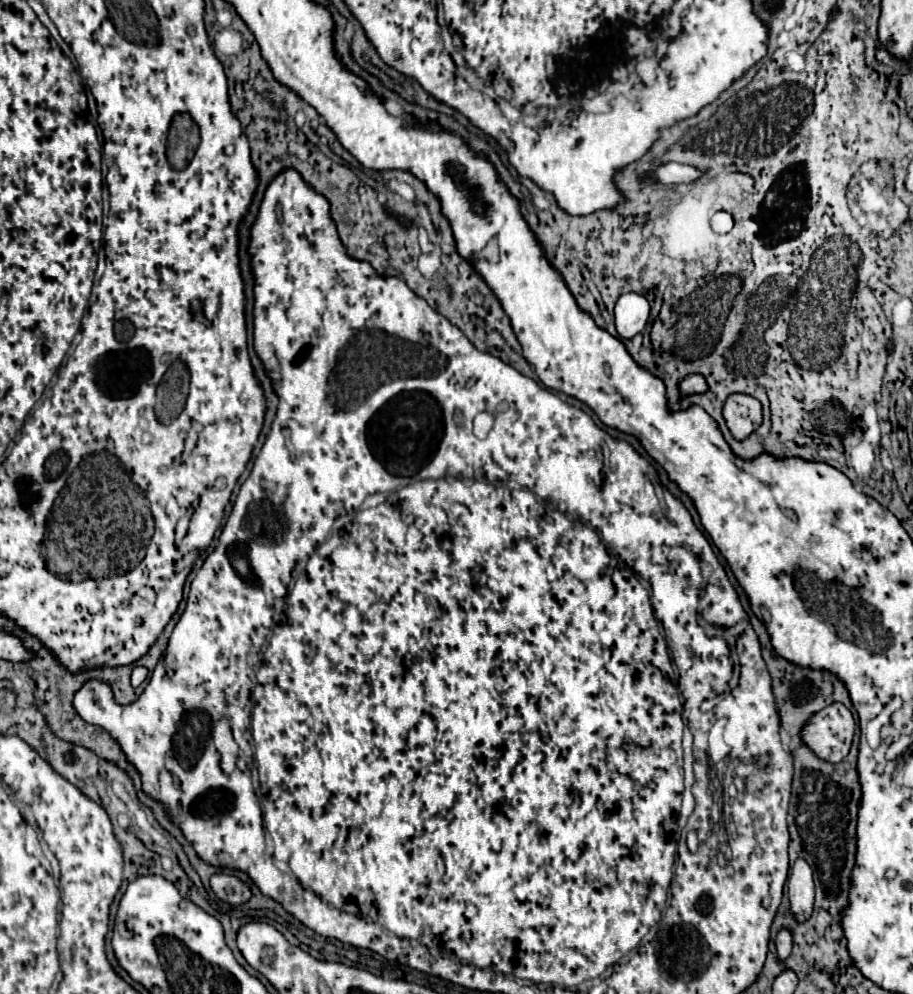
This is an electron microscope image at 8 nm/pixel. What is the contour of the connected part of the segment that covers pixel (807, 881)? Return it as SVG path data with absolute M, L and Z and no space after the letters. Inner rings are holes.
M796 860L790 872L788 898L790 898L790 912L798 922L804 922L812 916L814 880L812 880L812 868L804 860Z

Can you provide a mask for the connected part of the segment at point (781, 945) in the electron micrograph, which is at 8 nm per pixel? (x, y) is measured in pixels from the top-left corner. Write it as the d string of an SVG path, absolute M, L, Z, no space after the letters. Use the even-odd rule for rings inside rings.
M780 930L776 938L776 952L778 952L778 962L784 962L790 952L792 952L792 936L788 930Z

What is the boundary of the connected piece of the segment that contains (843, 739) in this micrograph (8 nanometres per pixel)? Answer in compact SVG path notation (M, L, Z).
M830 704L812 714L802 728L802 742L826 762L840 762L850 752L856 722L844 704Z

